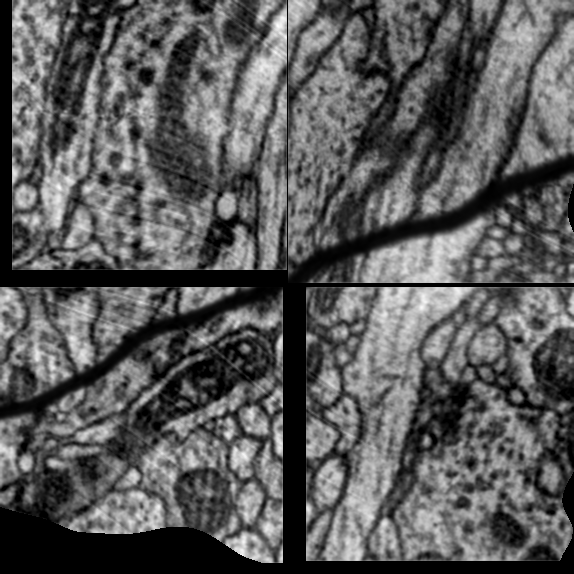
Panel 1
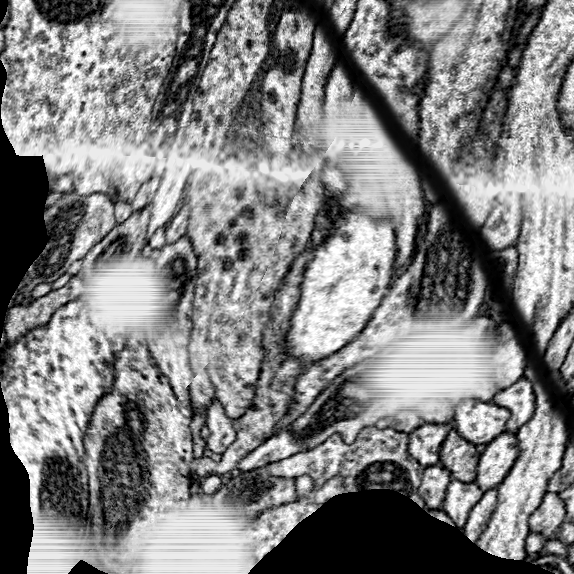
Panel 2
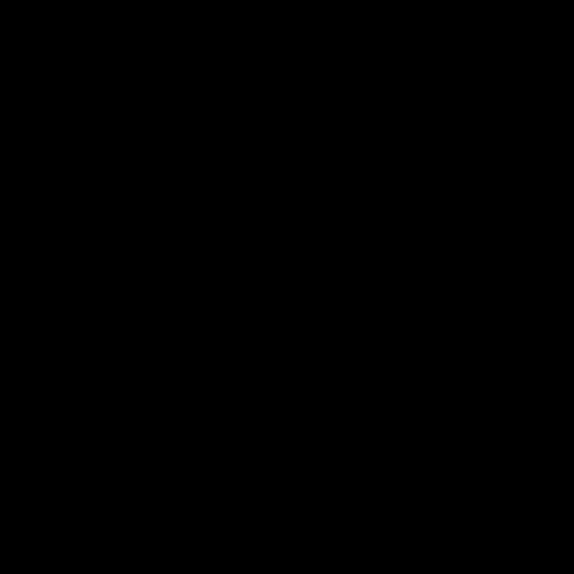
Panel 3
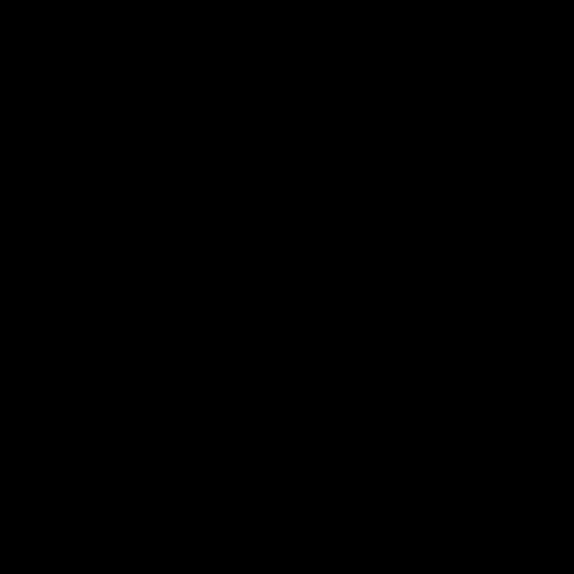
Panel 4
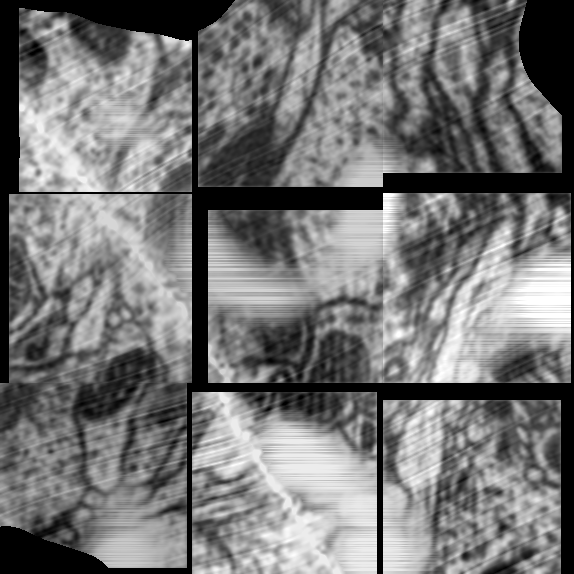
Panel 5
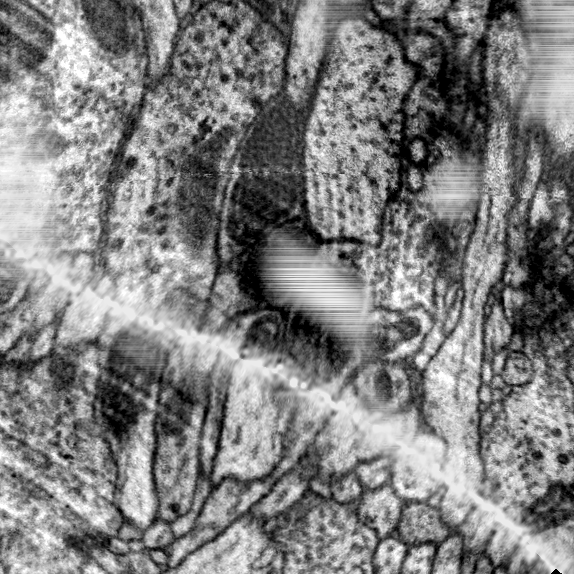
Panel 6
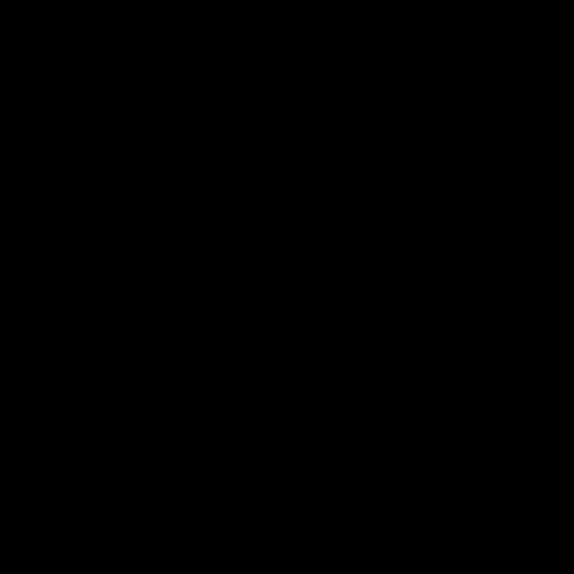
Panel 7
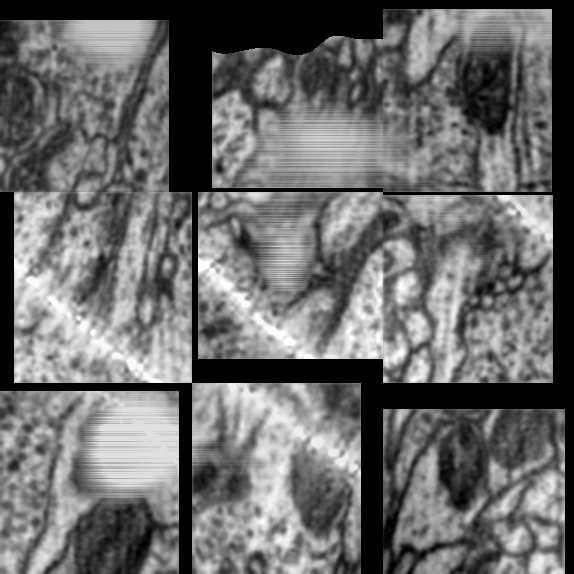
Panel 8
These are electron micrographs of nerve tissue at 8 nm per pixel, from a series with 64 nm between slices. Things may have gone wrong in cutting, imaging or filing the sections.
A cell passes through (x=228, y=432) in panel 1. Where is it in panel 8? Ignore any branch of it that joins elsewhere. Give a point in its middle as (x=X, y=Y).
(x=514, y=536)

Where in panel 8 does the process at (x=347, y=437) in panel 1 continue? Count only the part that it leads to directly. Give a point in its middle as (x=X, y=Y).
(x=416, y=323)

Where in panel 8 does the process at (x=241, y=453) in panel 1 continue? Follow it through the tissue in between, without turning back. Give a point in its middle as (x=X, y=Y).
(x=544, y=567)

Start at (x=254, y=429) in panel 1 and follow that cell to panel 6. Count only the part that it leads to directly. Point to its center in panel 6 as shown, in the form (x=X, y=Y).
(x=375, y=473)

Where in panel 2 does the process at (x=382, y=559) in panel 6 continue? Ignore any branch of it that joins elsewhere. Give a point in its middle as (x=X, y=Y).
(x=436, y=481)

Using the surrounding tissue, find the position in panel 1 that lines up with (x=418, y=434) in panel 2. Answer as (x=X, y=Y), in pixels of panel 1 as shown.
(x=240, y=441)

